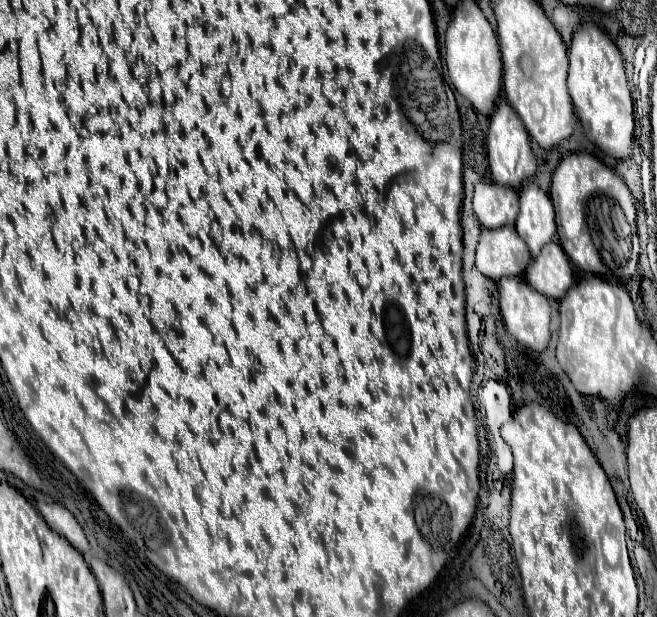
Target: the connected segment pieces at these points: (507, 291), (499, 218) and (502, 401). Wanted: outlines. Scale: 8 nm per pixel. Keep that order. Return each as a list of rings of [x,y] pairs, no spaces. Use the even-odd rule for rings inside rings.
[[[521,278],[519,280],[501,280],[499,282],[499,304],[501,304],[501,314],[503,314],[503,322],[507,326],[507,332],[525,348],[531,348],[535,352],[543,352],[549,344],[549,314],[551,314],[551,306],[549,300],[545,296],[541,296],[539,292],[531,290]]]
[[[481,182],[475,186],[473,210],[483,228],[513,226],[519,214],[519,196],[513,188]]]
[[[501,380],[485,382],[477,392],[477,402],[479,402],[479,408],[485,414],[485,422],[487,422],[487,428],[491,432],[491,438],[493,440],[501,438],[499,428],[513,414],[511,392],[509,392],[507,384],[501,382]]]

